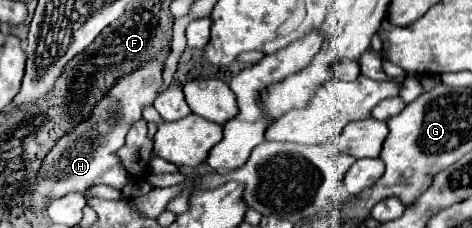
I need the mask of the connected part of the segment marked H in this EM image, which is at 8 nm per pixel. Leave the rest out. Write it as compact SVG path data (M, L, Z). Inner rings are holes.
M157 59L151 61L151 65L143 65L143 69L131 73L131 77L119 79L107 97L103 97L103 101L95 107L93 115L57 141L57 145L43 159L35 193L31 197L33 205L45 205L49 199L67 195L71 191L89 189L93 185L111 185L115 189L123 189L129 183L129 175L123 173L123 167L113 153L123 145L129 127L141 117L143 107L151 105L157 97L157 89L163 83L161 75L163 59Z

